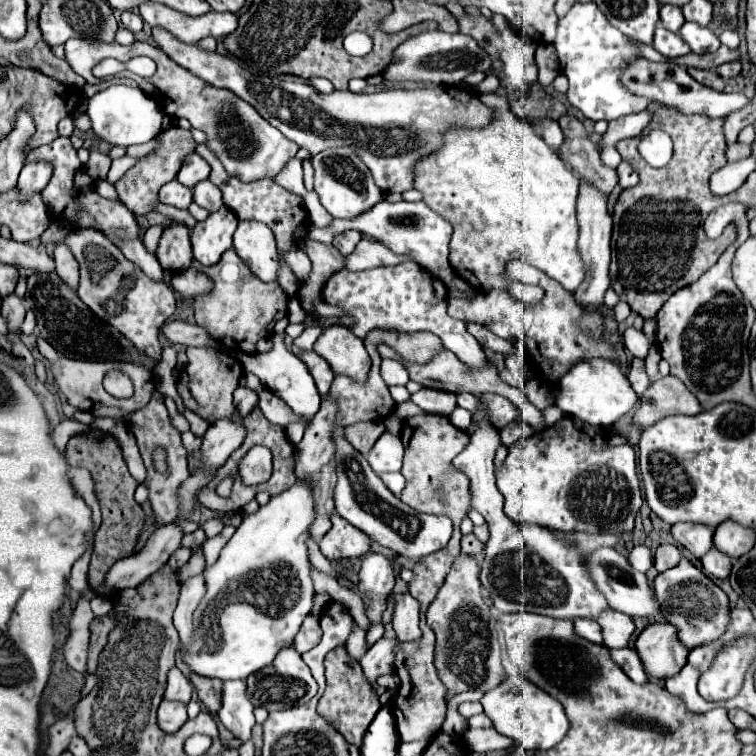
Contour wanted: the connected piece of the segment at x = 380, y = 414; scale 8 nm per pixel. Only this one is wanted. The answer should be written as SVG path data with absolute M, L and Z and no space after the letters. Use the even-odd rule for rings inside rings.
M364 339L364 345L372 359L372 369L368 373L368 379L364 383L356 383L356 381L350 381L348 377L336 377L332 383L332 389L330 389L330 395L338 395L338 405L342 407L342 415L338 415L338 425L342 425L342 427L354 425L358 421L382 421L384 417L388 417L394 411L394 405L396 405L386 383L380 377L380 353L378 353L376 345L370 339Z

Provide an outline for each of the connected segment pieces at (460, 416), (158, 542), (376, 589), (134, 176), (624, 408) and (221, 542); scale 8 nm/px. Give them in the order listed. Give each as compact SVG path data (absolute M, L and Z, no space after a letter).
M456 407L450 415L448 415L450 423L462 431L466 431L470 427L470 419L472 419L472 413L470 411L464 411L462 407Z
M170 523L160 527L146 543L146 547L126 559L120 559L106 575L106 585L114 587L116 591L138 587L150 575L154 575L168 557L180 547L184 533L178 523Z
M370 551L362 561L358 583L358 587L370 597L370 603L366 605L366 615L370 623L380 621L380 615L386 607L386 597L392 593L394 581L396 581L394 563L386 555Z
M172 127L168 131L164 131L160 135L160 145L156 149L154 155L148 155L144 157L142 161L138 161L132 169L126 171L126 175L122 179L118 179L114 183L116 191L118 191L118 197L120 201L136 215L146 215L150 211L154 211L154 207L160 203L158 201L158 191L164 183L172 181L176 177L176 173L180 171L182 167L182 161L188 153L194 151L194 139L190 135L190 131L184 131L184 129L178 129L178 127Z
M594 359L594 363L578 363L570 375L562 377L558 383L556 405L584 423L609 428L625 413L630 412L640 403L640 397L630 387L626 375L614 363L602 363L602 359Z
M226 525L226 527L222 529L222 533L220 533L220 535L212 537L212 539L206 539L206 541L202 543L202 551L204 551L206 567L210 567L210 565L218 559L218 555L220 555L220 551L222 551L222 547L228 543L228 539L232 537L232 533L234 533L234 531L236 531L236 529L234 529L232 525Z

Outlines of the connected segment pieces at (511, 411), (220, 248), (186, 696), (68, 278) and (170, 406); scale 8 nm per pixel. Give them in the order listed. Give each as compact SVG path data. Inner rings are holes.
M486 393L486 401L490 403L490 419L492 419L494 427L498 427L498 429L504 429L512 421L516 421L516 417L520 415L518 407L502 395Z
M226 205L210 213L208 219L196 223L196 227L190 231L194 259L202 265L218 263L222 253L232 247L232 235L236 231L236 225L238 217Z
M172 667L172 669L168 671L168 687L166 687L164 699L188 703L188 701L192 699L192 693L194 693L194 687L192 687L192 683L188 681L188 677L186 677L178 667Z
M58 243L54 249L54 261L56 261L56 273L72 287L76 289L78 285L78 261L74 255L68 251L64 243Z
M166 397L166 407L170 415L171 423L181 433L189 431L189 423L184 416L181 416L177 411L177 406L172 398Z

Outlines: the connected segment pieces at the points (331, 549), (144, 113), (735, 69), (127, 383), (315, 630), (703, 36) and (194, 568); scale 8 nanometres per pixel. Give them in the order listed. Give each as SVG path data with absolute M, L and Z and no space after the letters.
M334 513L332 527L320 541L320 551L330 561L362 557L370 551L370 537Z
M110 85L108 89L96 93L88 99L88 117L92 119L92 131L98 139L108 141L110 145L130 147L136 143L146 143L154 139L162 129L162 107L142 89L128 85Z
M732 61L732 63L724 63L724 65L720 65L716 71L718 71L718 75L722 75L724 79L730 79L730 77L740 75L742 65L740 65L740 61Z
M110 371L104 377L104 389L116 398L129 398L133 395L133 384L122 371Z
M308 615L294 639L294 649L298 653L306 653L310 651L314 645L320 643L320 637L322 637L322 629L320 629L320 619L314 617L314 615Z
M686 21L680 29L680 35L694 53L716 51L720 47L720 39L716 37L716 33L710 27L700 27L694 21Z
M198 551L198 553L194 553L194 555L190 557L190 561L188 561L180 571L178 571L176 579L178 579L180 583L184 583L186 579L198 575L202 569L204 569L204 559L202 559L202 551Z

